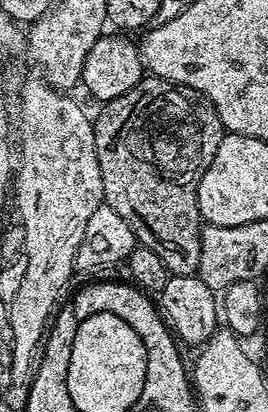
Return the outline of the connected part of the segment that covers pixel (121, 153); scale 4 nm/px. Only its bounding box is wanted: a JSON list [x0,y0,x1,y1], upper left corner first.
[94,77,225,275]

